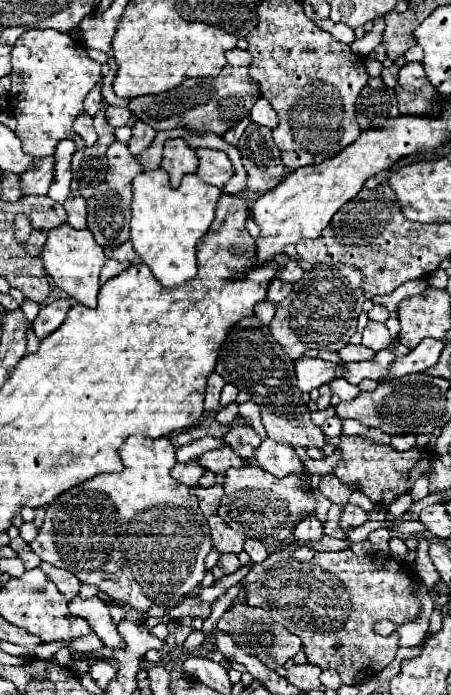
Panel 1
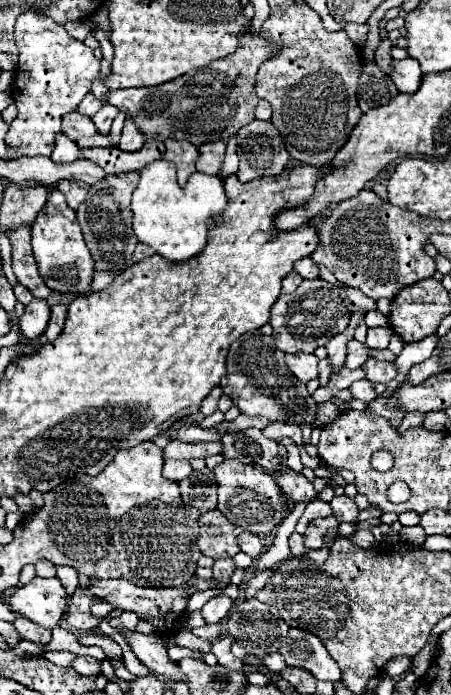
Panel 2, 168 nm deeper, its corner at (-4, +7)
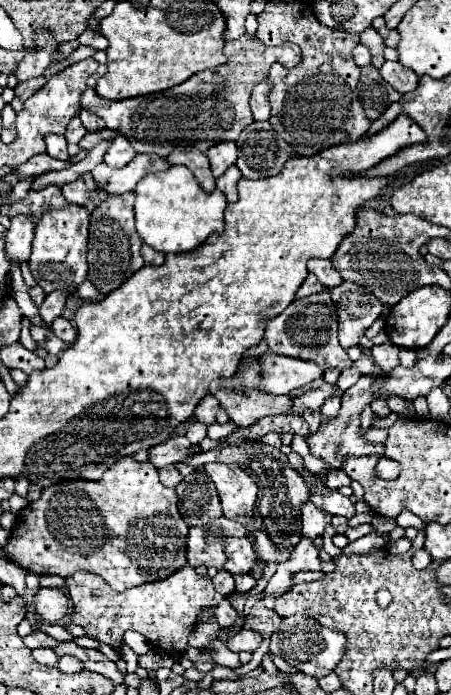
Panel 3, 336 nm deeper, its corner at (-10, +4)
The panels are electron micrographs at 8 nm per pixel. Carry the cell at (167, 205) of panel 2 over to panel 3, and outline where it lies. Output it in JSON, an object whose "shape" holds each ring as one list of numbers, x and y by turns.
{"shape":[[172,166,166,172,146,174,134,188,134,194,136,194,136,230,144,244,152,246,154,250,158,250,162,254,182,254,182,252,194,250,196,246,206,242,206,238,212,232,222,234,222,230,224,230,224,208,226,208,224,194,220,190,214,190,212,194,204,192,200,188,196,176,190,170,186,170,184,166]]}

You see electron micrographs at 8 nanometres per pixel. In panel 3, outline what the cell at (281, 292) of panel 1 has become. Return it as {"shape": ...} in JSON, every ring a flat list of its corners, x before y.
{"shape":[[308,274,304,284,298,288,296,298,306,298,306,296,312,296,312,294,320,294,322,290,324,290,324,286,318,282,318,278,314,278,314,274]]}

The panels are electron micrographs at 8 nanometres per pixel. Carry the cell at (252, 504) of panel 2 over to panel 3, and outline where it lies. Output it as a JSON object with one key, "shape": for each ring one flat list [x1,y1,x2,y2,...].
{"shape":[[206,464,204,472,212,478,224,516,244,526,254,522,254,502,258,498,258,484,248,470,238,464]]}

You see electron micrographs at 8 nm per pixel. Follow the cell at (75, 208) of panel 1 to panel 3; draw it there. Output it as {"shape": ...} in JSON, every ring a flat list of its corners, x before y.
{"shape":[[86,172,78,180,62,186,62,194,66,196,66,200,80,204,80,206,84,206,86,198,90,198,90,190,94,190,94,180,92,180,90,172]]}

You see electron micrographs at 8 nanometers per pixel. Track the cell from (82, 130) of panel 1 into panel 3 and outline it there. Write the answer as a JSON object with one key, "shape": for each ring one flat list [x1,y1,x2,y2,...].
{"shape":[[74,116,74,118,70,120,70,124,68,124,64,136,66,136,66,140,72,142,72,144,78,144,78,142,86,136,86,128,82,126,82,120,80,120,78,116]]}

